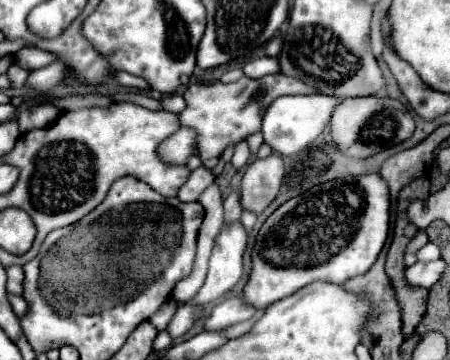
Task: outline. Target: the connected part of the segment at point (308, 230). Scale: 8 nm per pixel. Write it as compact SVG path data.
M361 175L355 181L327 181L323 185L315 185L309 191L289 199L279 209L275 209L263 227L257 233L257 241L251 253L251 275L243 287L243 299L255 309L265 309L271 303L293 295L301 287L313 281L337 283L343 285L345 281L365 275L369 267L375 263L377 255L381 253L389 233L389 189L387 183L377 175Z

